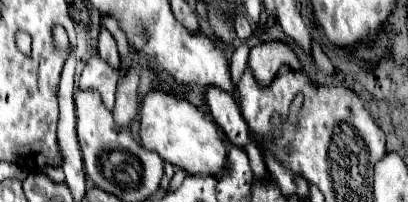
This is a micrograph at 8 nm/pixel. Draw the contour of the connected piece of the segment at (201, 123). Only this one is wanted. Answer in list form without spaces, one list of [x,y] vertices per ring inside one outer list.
[[[152,90],[144,96],[140,108],[140,140],[142,146],[150,152],[156,152],[164,162],[186,170],[192,176],[198,174],[212,174],[226,166],[226,146],[214,122],[188,100],[166,94],[162,90]]]

